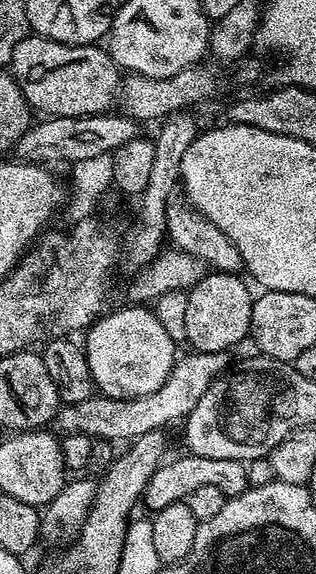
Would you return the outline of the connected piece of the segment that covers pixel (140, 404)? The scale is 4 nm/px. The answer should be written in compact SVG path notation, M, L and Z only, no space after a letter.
M190 351L188 355L182 360L181 357L174 359L167 382L163 382L163 386L159 386L155 394L130 400L116 400L110 396L95 394L87 398L87 402L75 402L58 407L57 415L51 421L52 427L62 437L79 434L110 442L132 442L147 434L147 430L168 429L169 424L175 423L176 420L177 423L184 421L185 417L191 414L191 410L195 410L199 398L203 398L203 394L207 394L214 380L224 373L221 371L228 366L231 358L229 352Z

